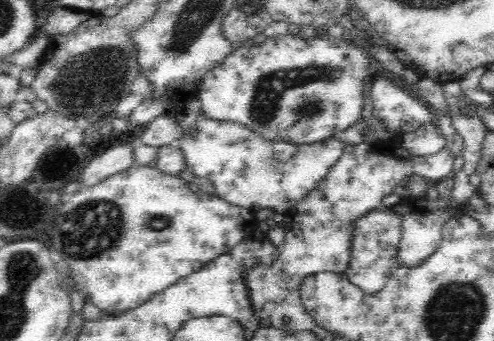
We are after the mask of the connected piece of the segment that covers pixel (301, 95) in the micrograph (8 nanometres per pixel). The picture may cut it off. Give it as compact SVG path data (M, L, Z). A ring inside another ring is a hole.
M298 31L281 38L265 39L260 45L250 42L227 56L223 64L203 76L198 86L198 99L202 117L215 122L240 124L265 140L308 145L338 135L351 123L361 118L363 82L373 77L367 70L369 56L365 56L355 43L335 40L325 31L304 39Z

